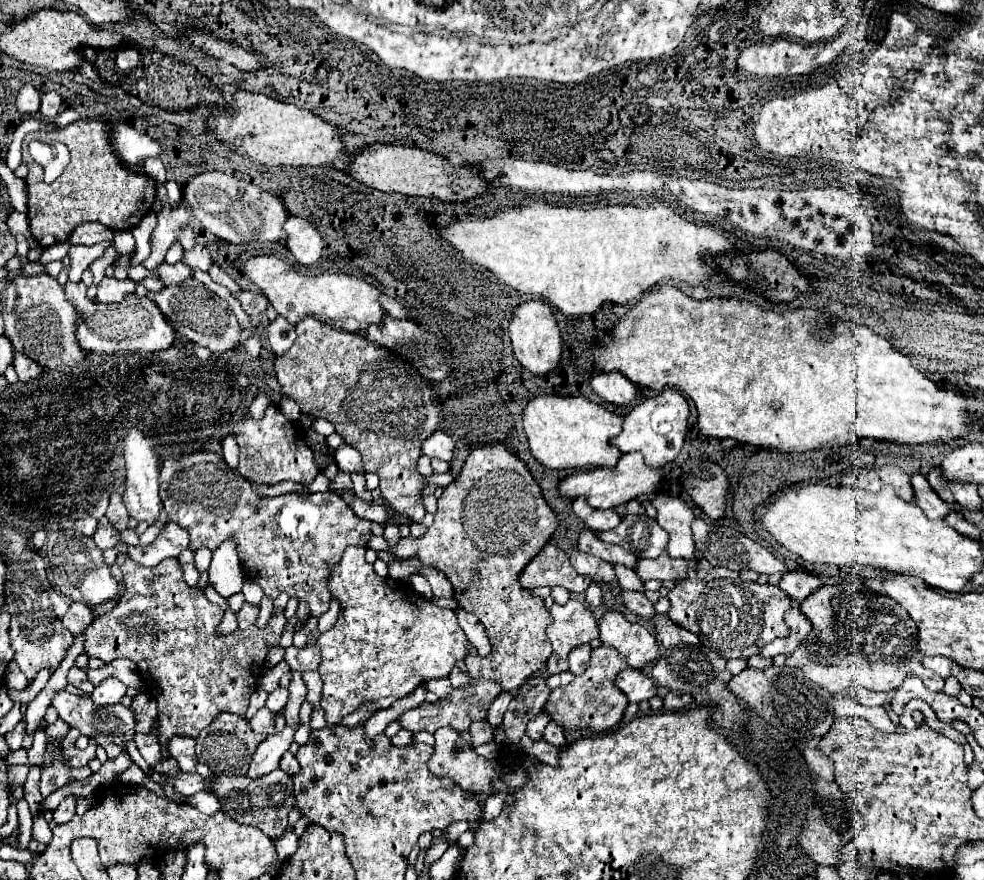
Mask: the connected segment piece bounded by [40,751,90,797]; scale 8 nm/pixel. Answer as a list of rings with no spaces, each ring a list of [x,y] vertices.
[[[58,751],[58,753],[52,757],[52,763],[42,769],[40,793],[42,793],[44,797],[48,797],[48,795],[54,793],[56,789],[64,787],[68,781],[72,781],[72,779],[86,779],[88,775],[90,775],[90,767],[78,767],[78,769],[66,767],[66,765],[64,765],[64,759],[62,759],[62,753]]]

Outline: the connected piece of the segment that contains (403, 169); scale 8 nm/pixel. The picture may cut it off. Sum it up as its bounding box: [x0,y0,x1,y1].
[346,143,488,201]

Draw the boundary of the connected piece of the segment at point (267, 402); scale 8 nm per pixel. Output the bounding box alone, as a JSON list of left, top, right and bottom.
[250,393,276,419]

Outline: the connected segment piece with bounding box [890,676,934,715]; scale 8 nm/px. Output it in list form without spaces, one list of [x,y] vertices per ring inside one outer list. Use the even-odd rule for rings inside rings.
[[[910,676],[904,680],[902,687],[896,692],[890,704],[896,715],[902,715],[906,703],[913,699],[921,699],[928,703],[932,695],[934,692],[926,688],[919,677]]]

